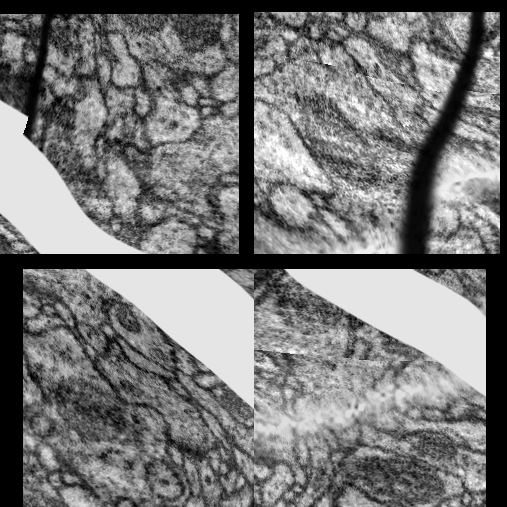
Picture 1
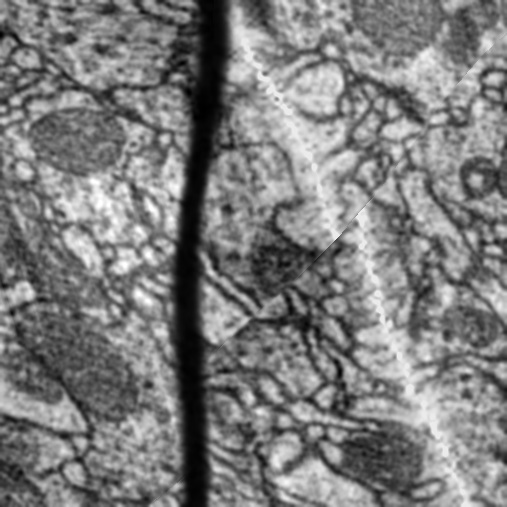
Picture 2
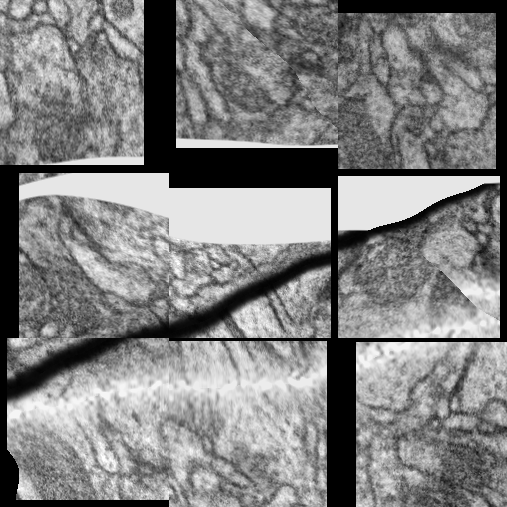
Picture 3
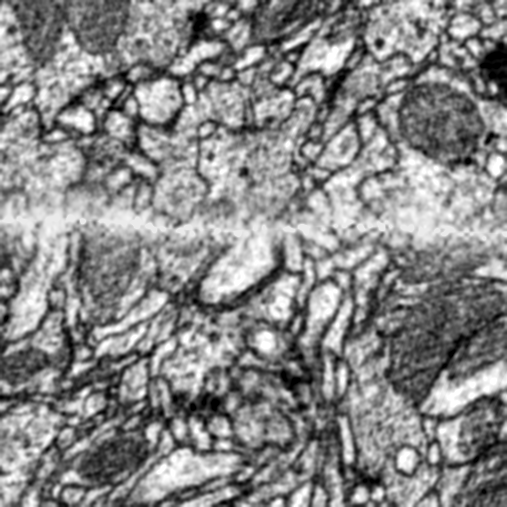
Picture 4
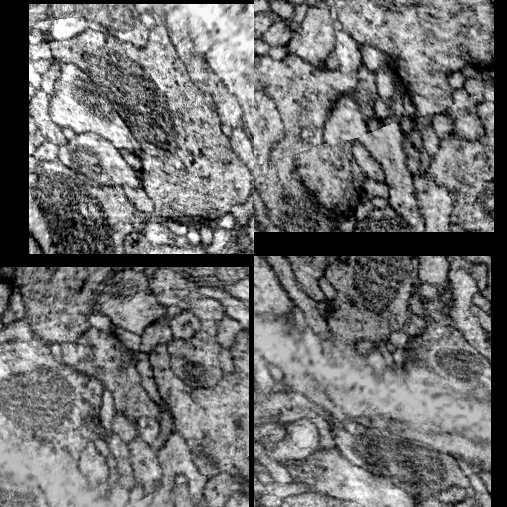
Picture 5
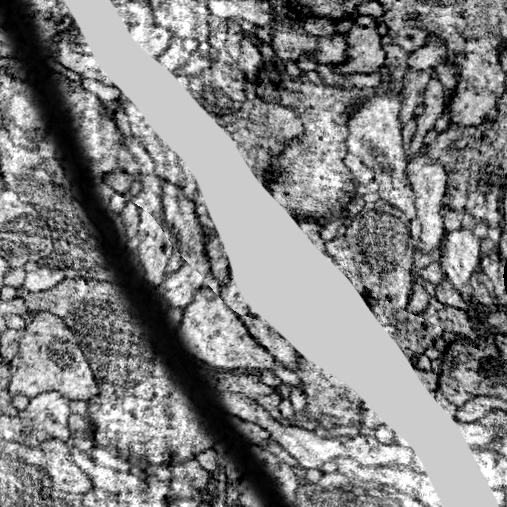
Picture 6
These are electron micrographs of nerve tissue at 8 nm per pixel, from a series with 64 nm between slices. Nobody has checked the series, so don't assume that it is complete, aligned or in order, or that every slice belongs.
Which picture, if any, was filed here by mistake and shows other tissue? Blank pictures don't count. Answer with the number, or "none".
none

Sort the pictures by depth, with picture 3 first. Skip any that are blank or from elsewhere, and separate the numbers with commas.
3, 1, 6, 5, 2, 4

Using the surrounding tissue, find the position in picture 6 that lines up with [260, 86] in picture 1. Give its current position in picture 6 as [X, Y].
[47, 297]

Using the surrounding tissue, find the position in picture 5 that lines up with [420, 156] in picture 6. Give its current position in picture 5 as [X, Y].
[428, 165]

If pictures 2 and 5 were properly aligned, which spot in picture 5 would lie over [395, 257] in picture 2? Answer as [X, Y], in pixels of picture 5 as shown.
[394, 298]

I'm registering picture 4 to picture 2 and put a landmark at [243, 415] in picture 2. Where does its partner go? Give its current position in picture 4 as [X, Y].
[240, 408]

